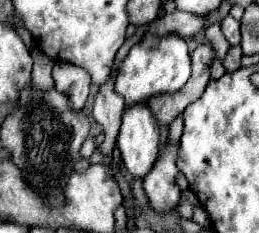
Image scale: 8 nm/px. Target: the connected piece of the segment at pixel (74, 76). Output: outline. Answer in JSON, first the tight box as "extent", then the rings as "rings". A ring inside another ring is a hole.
{"extent":[53,62,91,110],"rings":[[[57,62],[53,68],[53,78],[55,78],[55,88],[67,96],[69,106],[73,110],[81,110],[89,96],[89,86],[91,86],[89,74],[81,68],[75,68],[73,64]]]}

